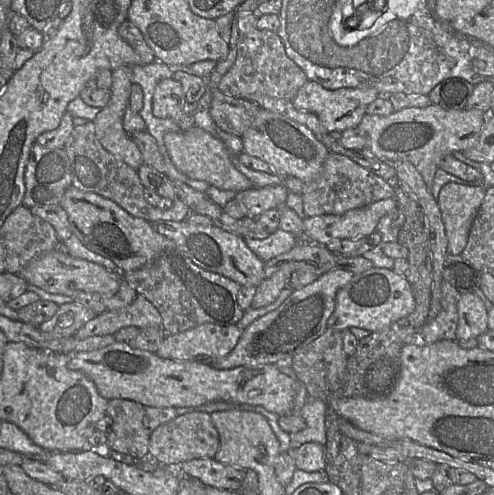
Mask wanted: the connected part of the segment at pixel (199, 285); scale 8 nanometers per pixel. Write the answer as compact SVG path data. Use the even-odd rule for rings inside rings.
M168 239L165 250L143 267L121 272L138 294L145 296L160 312L162 328L167 334L176 334L205 323L236 324L244 311L237 302L240 285L218 273L196 265L177 245Z

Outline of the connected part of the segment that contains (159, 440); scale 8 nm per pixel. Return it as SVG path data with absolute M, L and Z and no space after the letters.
M192 412L178 415L173 420L158 426L150 435L149 456L160 465L178 468L182 462L198 458L214 458L220 446L220 436L211 414Z

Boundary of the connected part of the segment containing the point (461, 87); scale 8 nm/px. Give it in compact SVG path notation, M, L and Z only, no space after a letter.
M446 79L428 94L433 104L446 110L463 110L474 91L474 85L463 79Z

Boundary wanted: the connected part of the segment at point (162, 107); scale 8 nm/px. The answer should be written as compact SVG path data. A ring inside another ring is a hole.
M174 78L163 79L156 85L153 95L153 115L174 120L181 131L195 126L193 115L184 111L186 103L182 85Z

